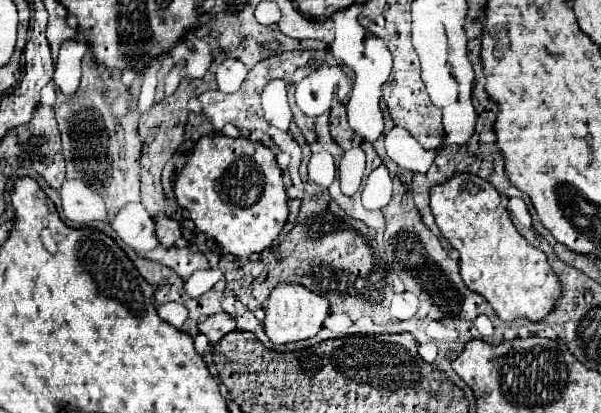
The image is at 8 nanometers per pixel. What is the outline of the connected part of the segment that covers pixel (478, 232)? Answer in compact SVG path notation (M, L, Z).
M457 174L447 184L435 186L431 190L431 210L435 214L435 222L443 236L451 242L451 246L461 254L459 266L461 266L461 278L467 284L469 290L481 294L491 308L497 312L497 316L503 322L513 322L519 318L527 318L531 322L541 322L547 318L549 312L553 312L557 298L561 298L561 282L557 280L557 274L547 264L547 256L531 246L513 226L507 208L501 208L501 200L497 190L485 182L483 178L477 178L473 174Z

